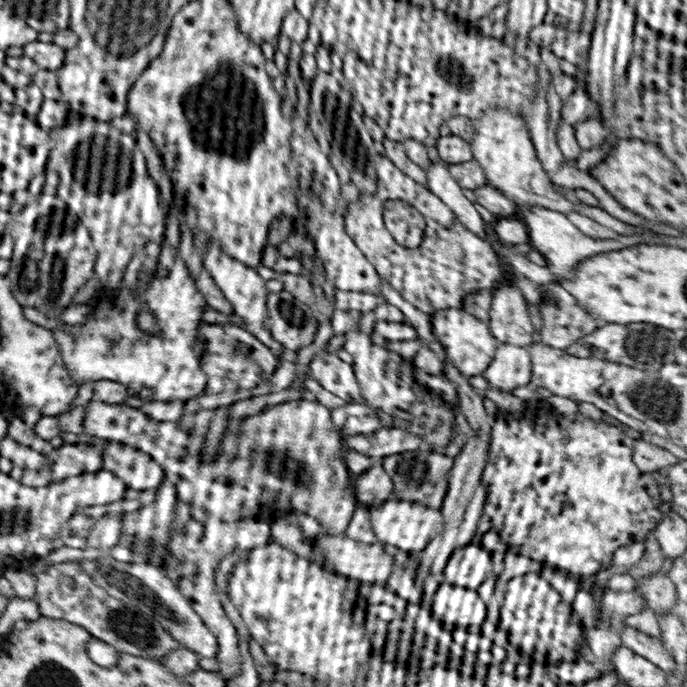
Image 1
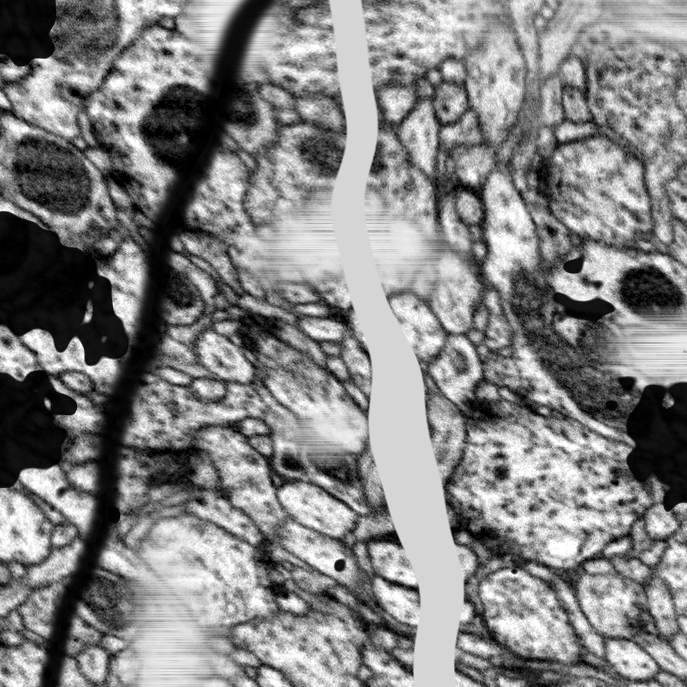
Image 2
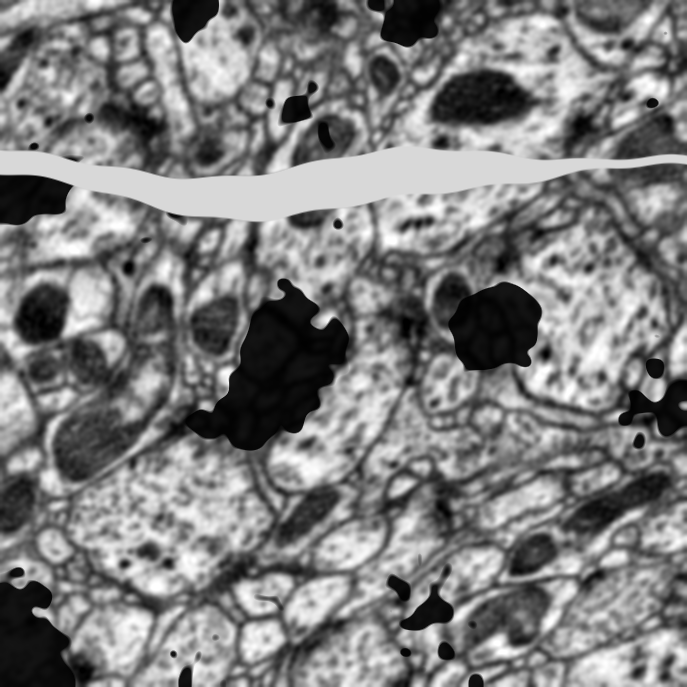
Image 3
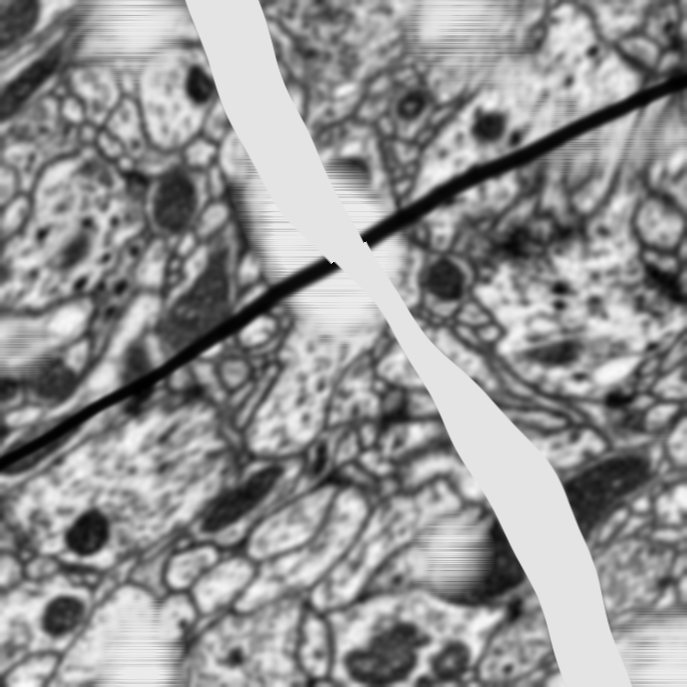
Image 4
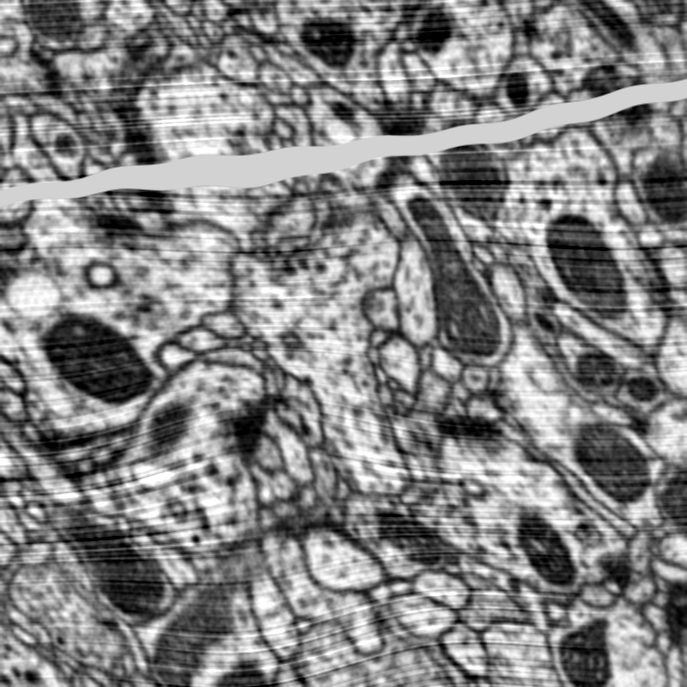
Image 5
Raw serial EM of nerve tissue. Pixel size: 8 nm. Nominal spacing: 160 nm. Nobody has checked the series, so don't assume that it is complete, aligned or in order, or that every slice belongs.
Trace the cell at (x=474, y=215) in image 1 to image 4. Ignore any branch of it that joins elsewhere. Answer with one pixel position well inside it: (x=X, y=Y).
(x=232, y=160)

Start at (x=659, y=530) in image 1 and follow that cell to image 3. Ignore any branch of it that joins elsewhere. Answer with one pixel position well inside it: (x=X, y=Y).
(x=52, y=547)

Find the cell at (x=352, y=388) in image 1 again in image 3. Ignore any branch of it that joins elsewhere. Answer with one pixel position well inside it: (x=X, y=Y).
(x=449, y=380)

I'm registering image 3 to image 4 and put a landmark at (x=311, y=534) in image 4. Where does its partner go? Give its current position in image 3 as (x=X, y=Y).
(x=385, y=548)

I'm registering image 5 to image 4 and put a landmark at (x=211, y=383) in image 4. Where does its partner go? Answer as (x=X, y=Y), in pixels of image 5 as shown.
(x=444, y=422)

